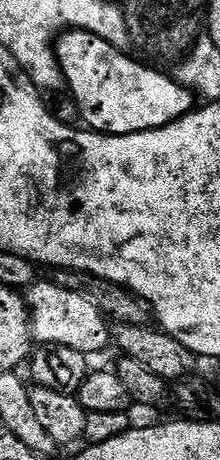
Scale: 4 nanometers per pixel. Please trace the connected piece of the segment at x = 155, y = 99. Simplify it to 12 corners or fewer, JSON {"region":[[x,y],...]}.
{"region":[[90,32],[55,52],[82,122],[152,131],[196,106],[182,83]]}

